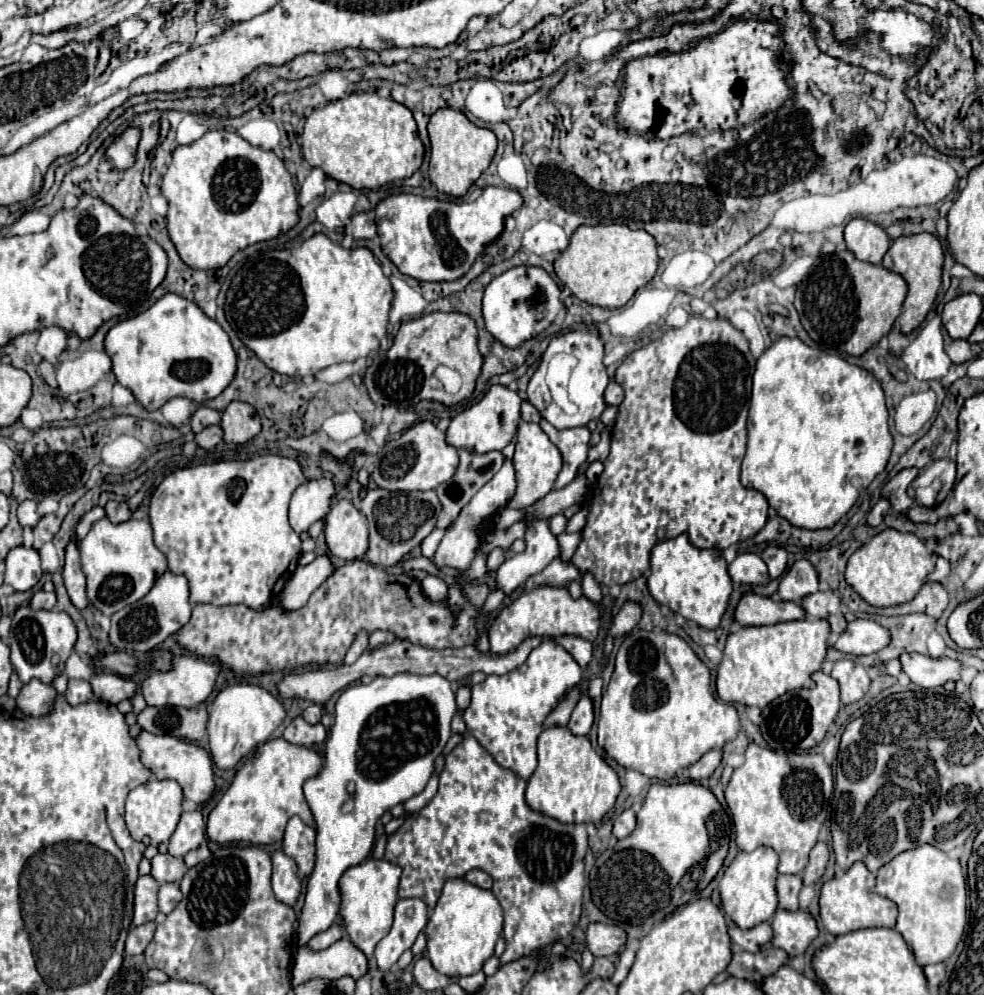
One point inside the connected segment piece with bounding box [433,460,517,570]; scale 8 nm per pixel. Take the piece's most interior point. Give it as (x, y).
(457, 549)

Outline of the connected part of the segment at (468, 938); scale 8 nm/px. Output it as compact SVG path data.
M465 878L447 880L425 928L427 956L433 968L449 978L475 974L481 970L483 962L493 956L501 930L503 910L491 890L475 888L475 884L469 884Z

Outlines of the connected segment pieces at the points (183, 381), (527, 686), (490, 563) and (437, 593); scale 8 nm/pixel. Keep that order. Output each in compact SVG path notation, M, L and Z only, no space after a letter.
M171 292L159 298L145 312L117 322L105 336L105 352L113 362L115 380L129 388L141 406L149 404L149 410L159 410L167 400L179 396L195 402L205 402L219 396L219 392L223 392L223 388L227 388L227 384L233 380L237 360L225 330L215 320L207 318L195 302L183 300L183 296Z
M543 640L531 650L525 664L503 676L487 676L471 688L471 704L463 714L467 732L491 752L497 764L527 780L537 768L537 738L543 732L545 716L579 684L579 680L581 666L575 658L553 640Z
M493 548L493 550L489 552L489 556L487 556L487 568L489 568L489 570L497 570L497 568L503 564L505 558L507 558L507 550L503 550L503 548Z
M431 574L421 580L421 590L431 600L443 600L447 596L447 584L441 578L431 576Z

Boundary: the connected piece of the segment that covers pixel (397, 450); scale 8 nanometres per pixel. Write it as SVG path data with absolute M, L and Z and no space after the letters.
M419 422L407 428L397 440L387 442L379 452L371 478L379 488L387 490L435 490L455 474L457 464L459 454L447 444L445 434L433 422Z

